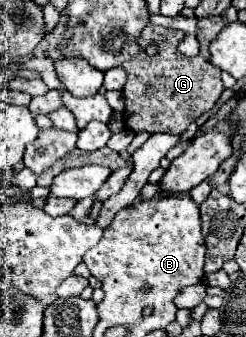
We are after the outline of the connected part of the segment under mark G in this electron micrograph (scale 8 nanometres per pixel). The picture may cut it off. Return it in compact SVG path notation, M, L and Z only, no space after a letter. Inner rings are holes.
M210 16L210 18L198 18L198 30L206 32L200 34L200 54L194 58L182 56L176 46L182 40L184 32L182 30L168 30L162 26L152 26L148 24L140 38L138 46L140 52L132 56L130 60L122 62L122 68L128 74L128 80L124 84L124 98L126 98L126 112L124 112L124 122L126 128L132 130L134 134L138 132L166 132L166 134L182 134L196 118L202 114L210 112L220 98L224 86L220 80L220 70L210 64L210 52L208 44L210 38L218 36L218 32L224 28L224 18L222 16ZM150 44L156 44L158 54L148 56L146 48Z

